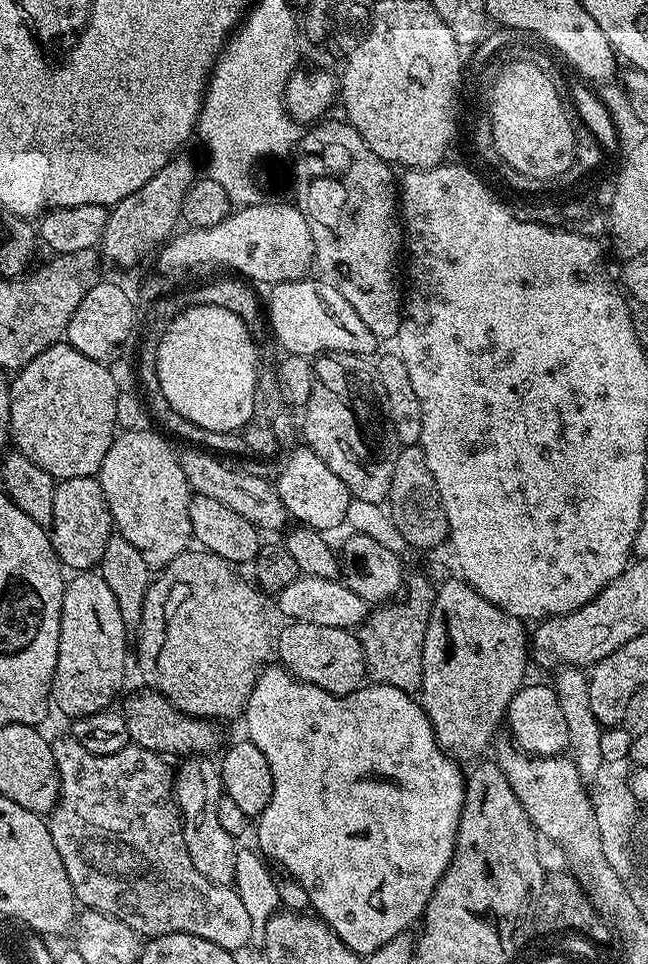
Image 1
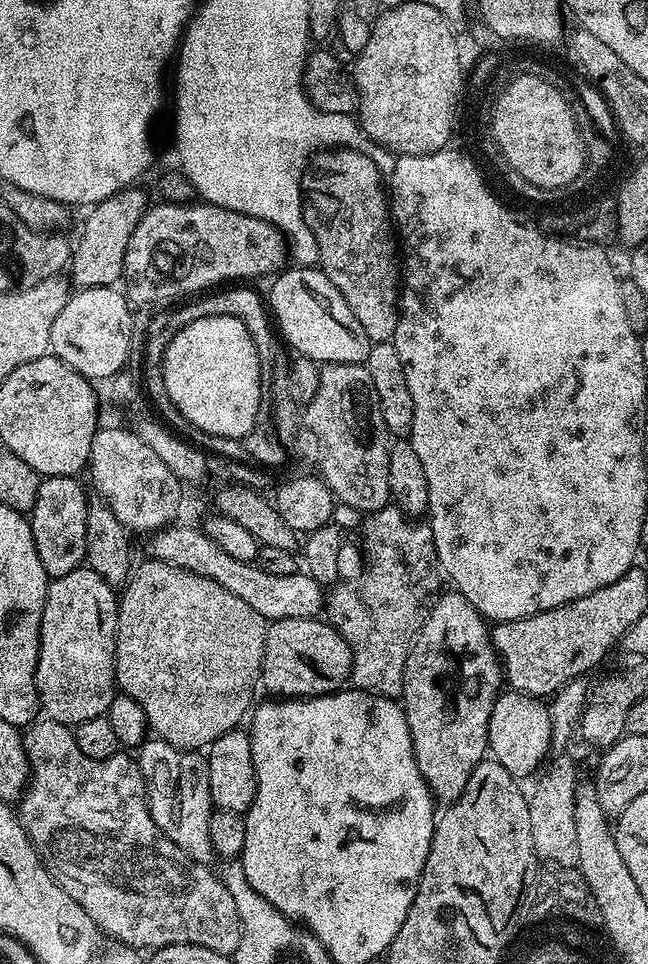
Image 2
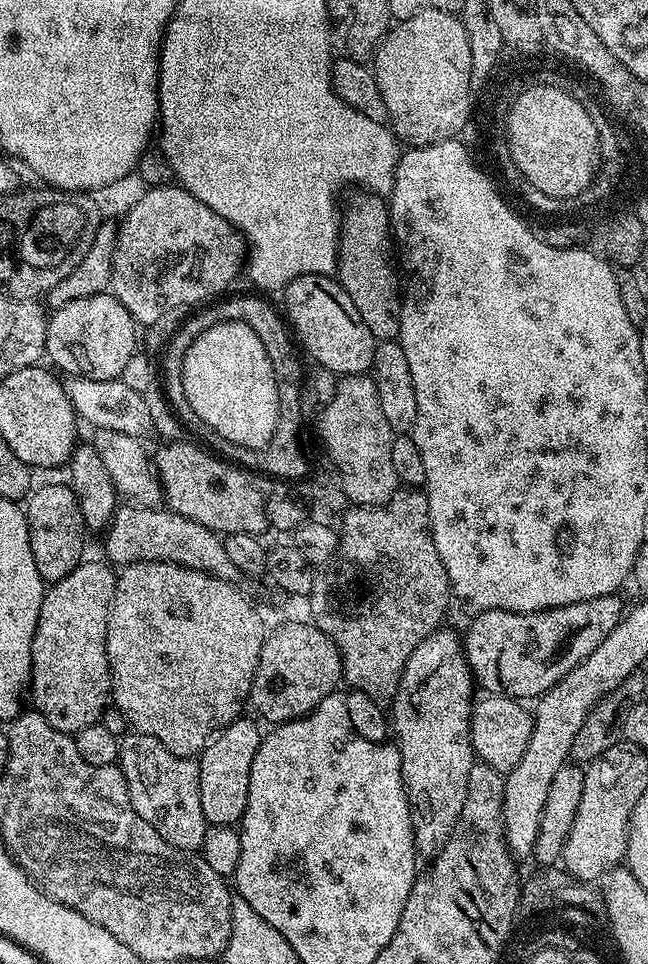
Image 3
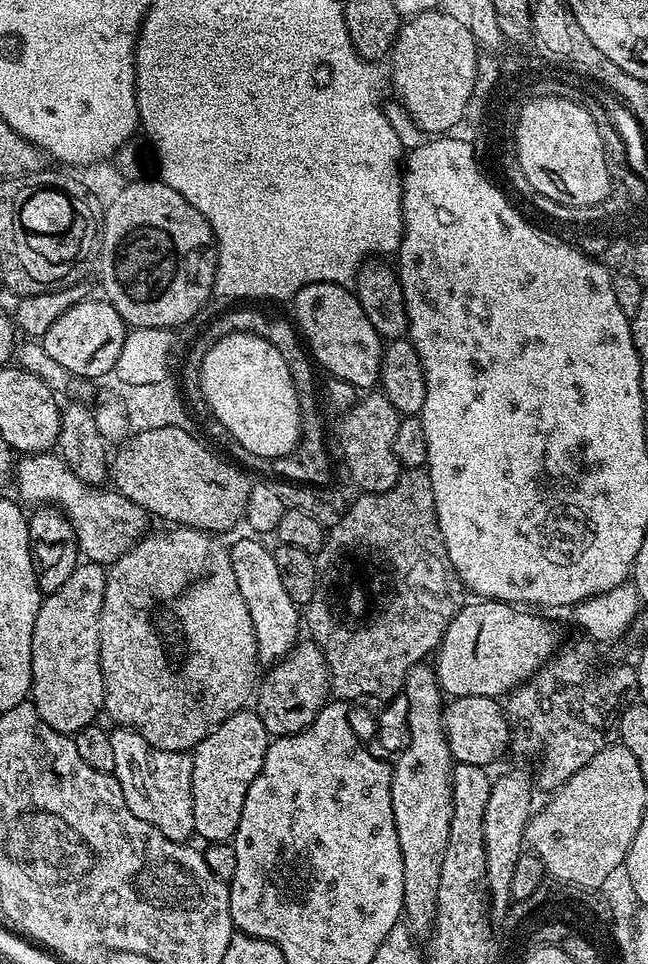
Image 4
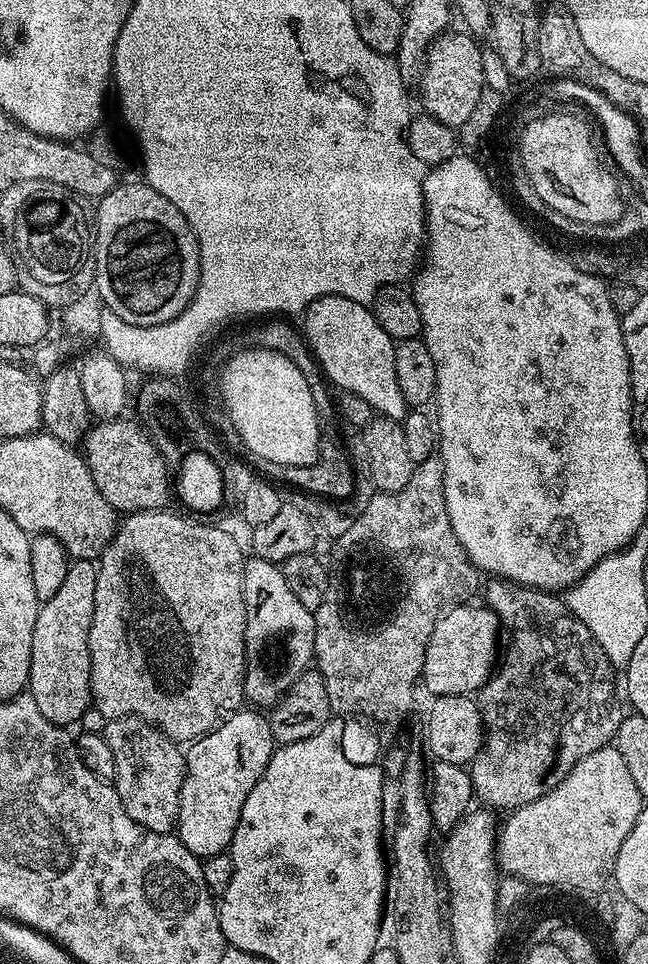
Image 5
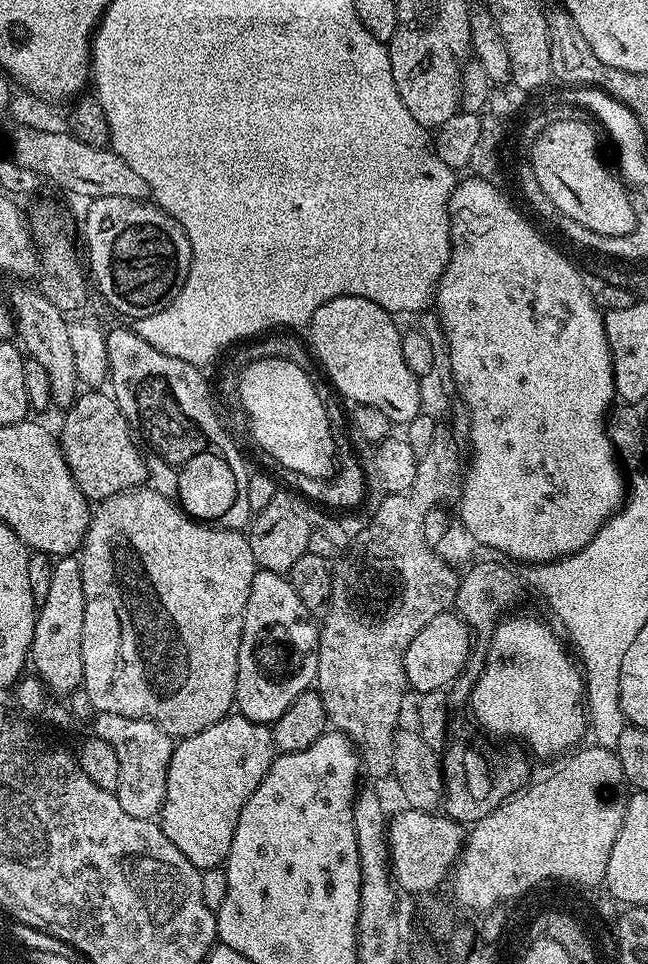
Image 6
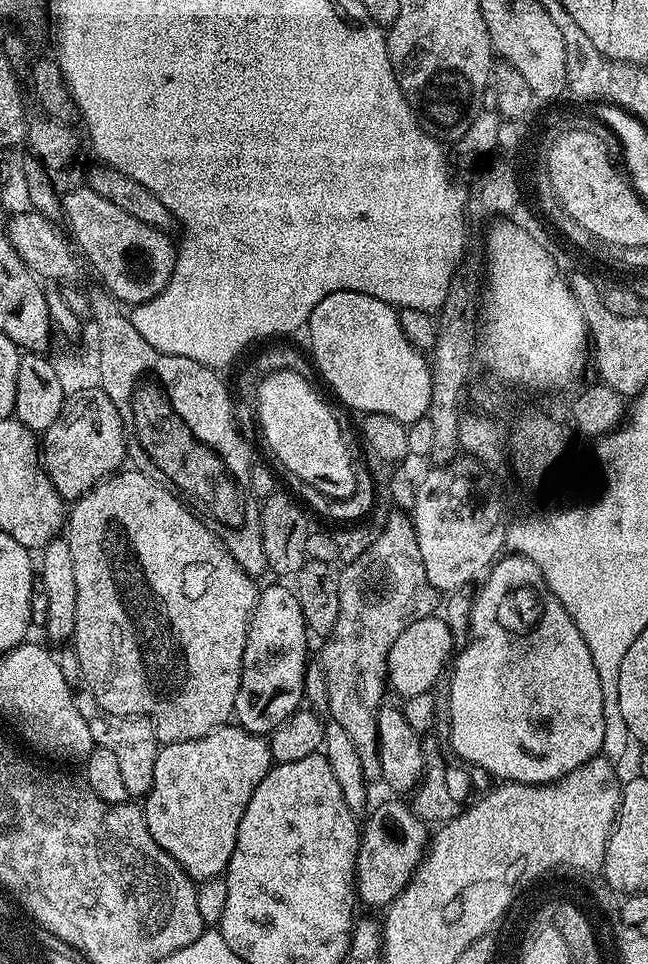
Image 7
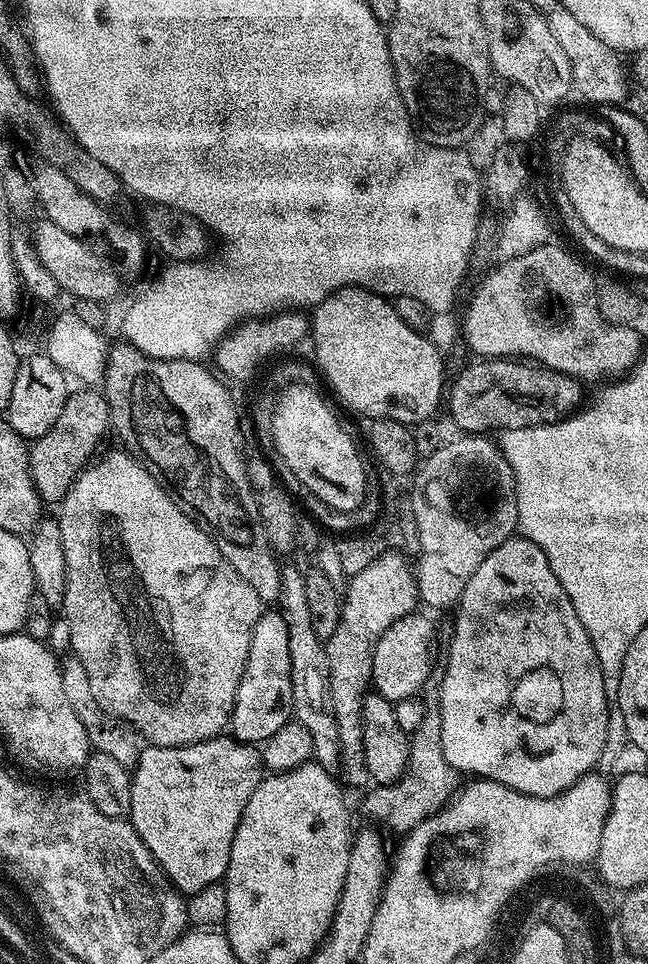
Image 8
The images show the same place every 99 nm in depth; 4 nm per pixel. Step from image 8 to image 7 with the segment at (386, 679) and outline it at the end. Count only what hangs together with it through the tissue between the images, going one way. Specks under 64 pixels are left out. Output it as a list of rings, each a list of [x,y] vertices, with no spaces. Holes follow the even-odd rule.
[[[433,614],[426,618],[418,618],[418,622],[410,622],[410,626],[406,626],[406,630],[402,630],[402,634],[398,634],[398,638],[394,638],[390,646],[387,687],[391,691],[393,688],[400,698],[432,692],[435,689],[436,679],[443,672],[445,675],[449,667],[450,657],[453,655],[452,648],[454,652],[452,631],[439,615]]]

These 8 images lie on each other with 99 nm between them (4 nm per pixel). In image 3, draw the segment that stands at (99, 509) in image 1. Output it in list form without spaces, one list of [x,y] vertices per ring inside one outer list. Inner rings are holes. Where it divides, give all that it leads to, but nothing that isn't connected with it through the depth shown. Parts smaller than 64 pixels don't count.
[[[48,478],[44,485],[33,491],[30,501],[34,550],[49,581],[59,582],[86,562],[89,555],[88,516],[84,513],[82,498],[75,484],[68,478]]]

